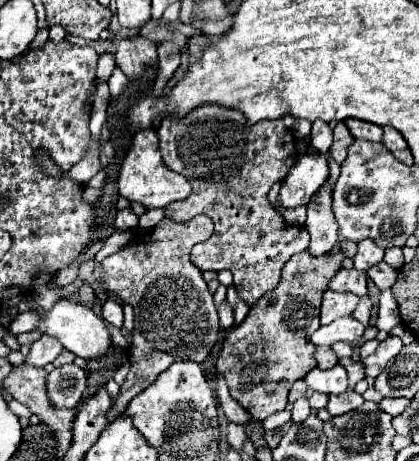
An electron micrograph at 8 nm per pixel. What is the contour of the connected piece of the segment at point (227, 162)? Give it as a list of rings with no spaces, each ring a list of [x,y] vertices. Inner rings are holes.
[[[203,104],[195,108],[195,112],[189,112],[187,116],[167,116],[163,118],[159,130],[159,146],[165,164],[183,174],[191,186],[193,192],[187,196],[187,200],[173,202],[165,208],[165,218],[171,218],[175,222],[187,222],[195,218],[197,214],[205,214],[213,220],[215,232],[207,242],[195,244],[191,250],[191,260],[201,270],[229,270],[233,274],[233,286],[239,292],[239,298],[243,298],[249,306],[253,306],[265,292],[277,286],[283,264],[293,256],[309,246],[309,234],[303,226],[287,224],[285,218],[275,212],[271,206],[267,194],[275,182],[281,182],[287,172],[293,168],[299,152],[297,144],[293,142],[293,132],[283,124],[283,120],[273,122],[257,122],[253,126],[247,124],[245,116],[239,110],[223,108],[221,104]]]

